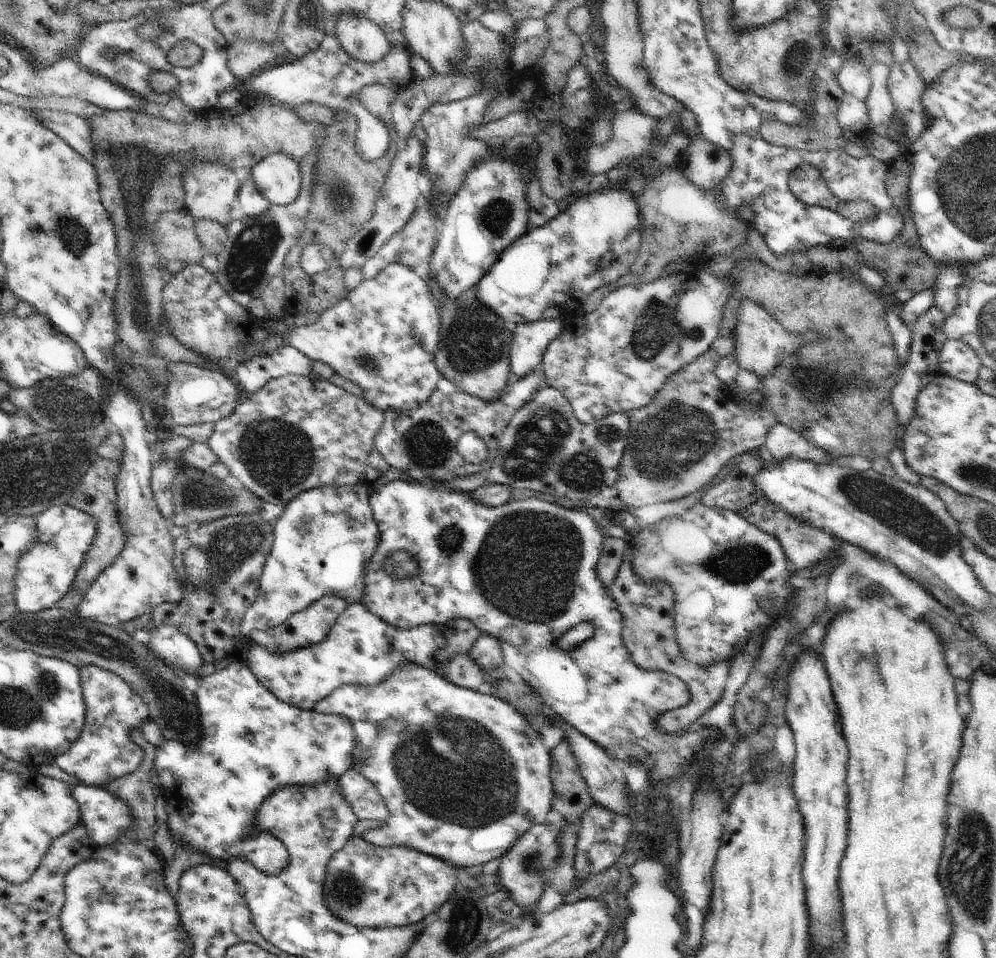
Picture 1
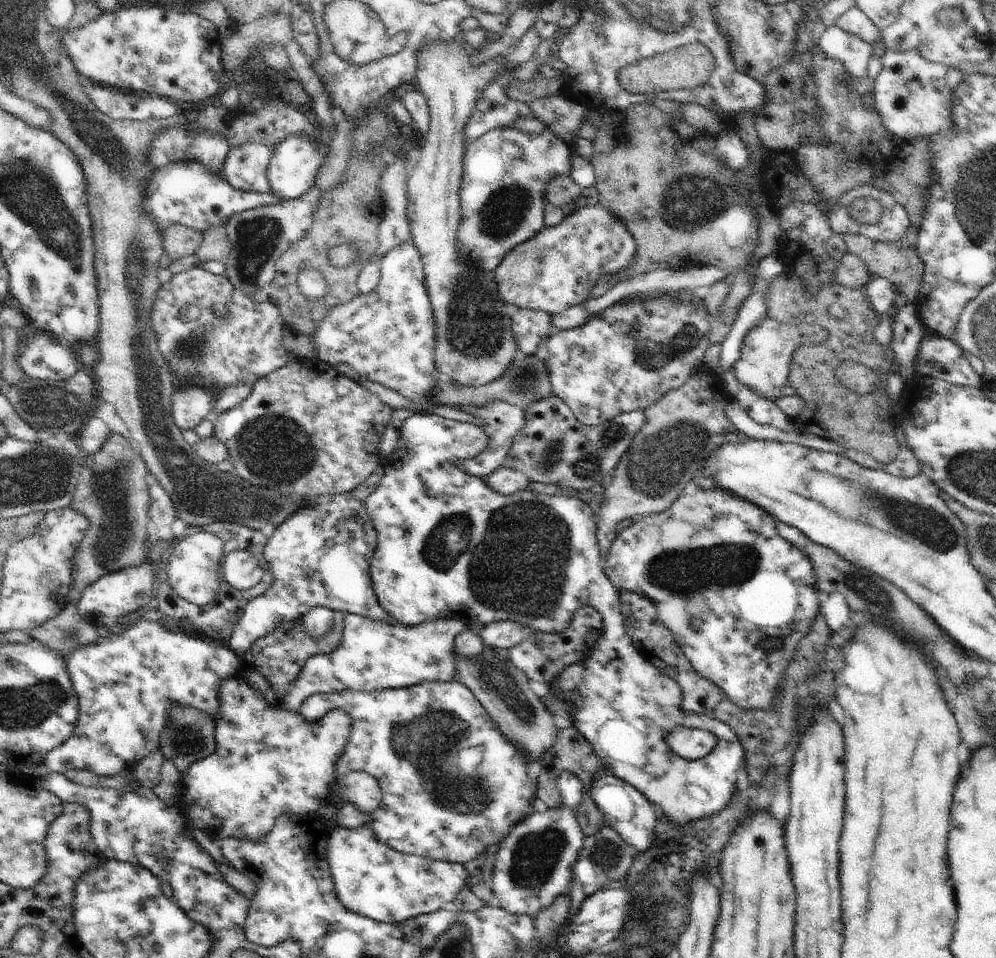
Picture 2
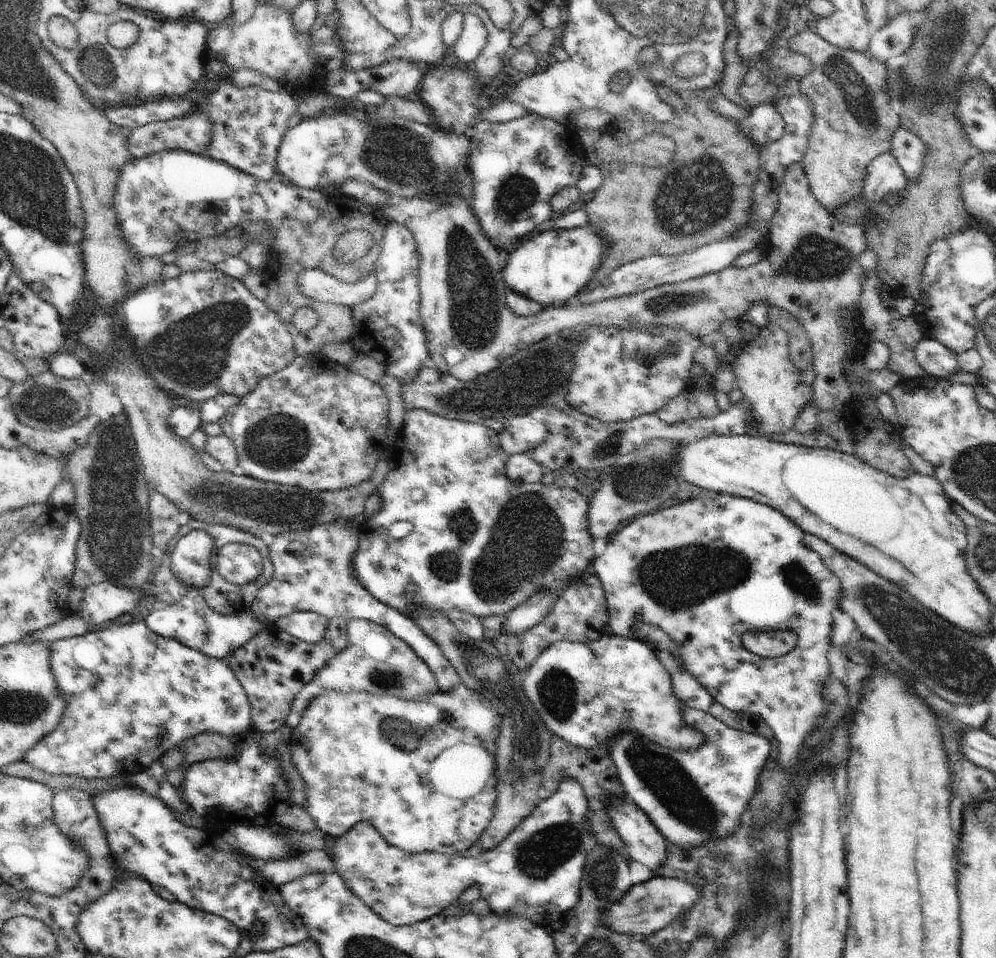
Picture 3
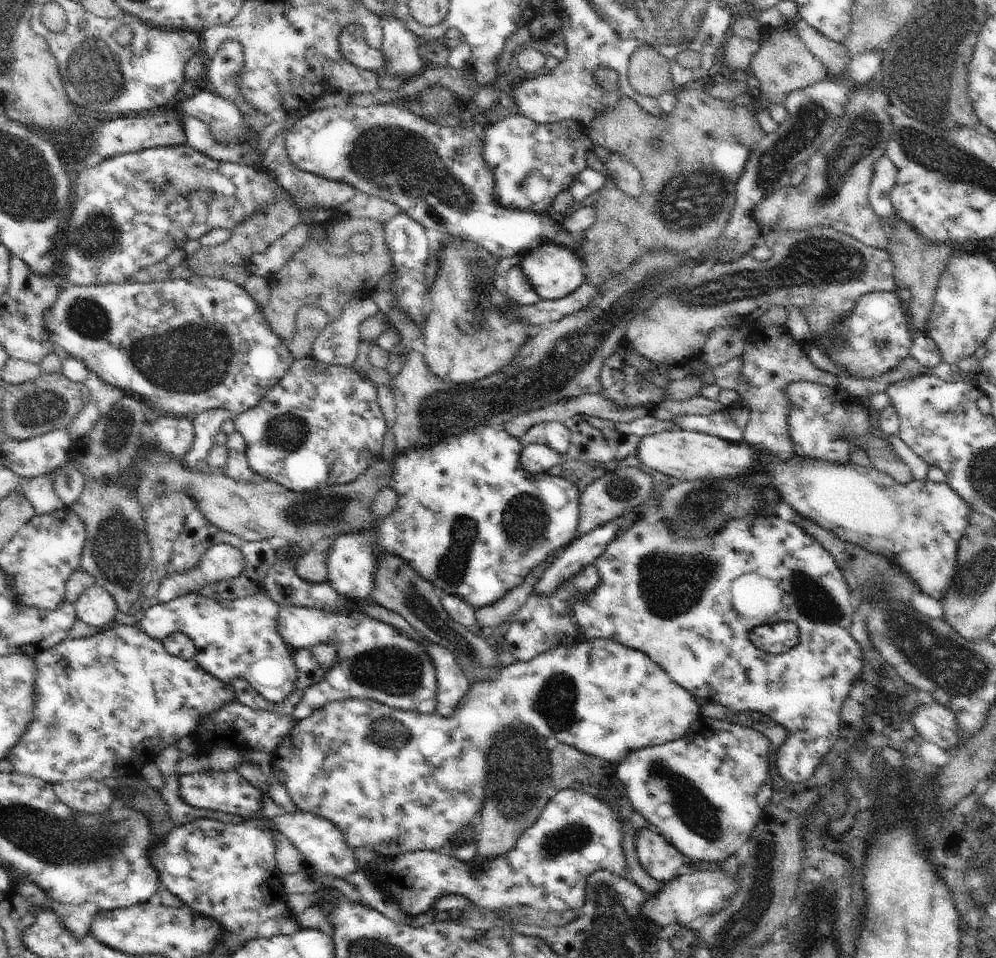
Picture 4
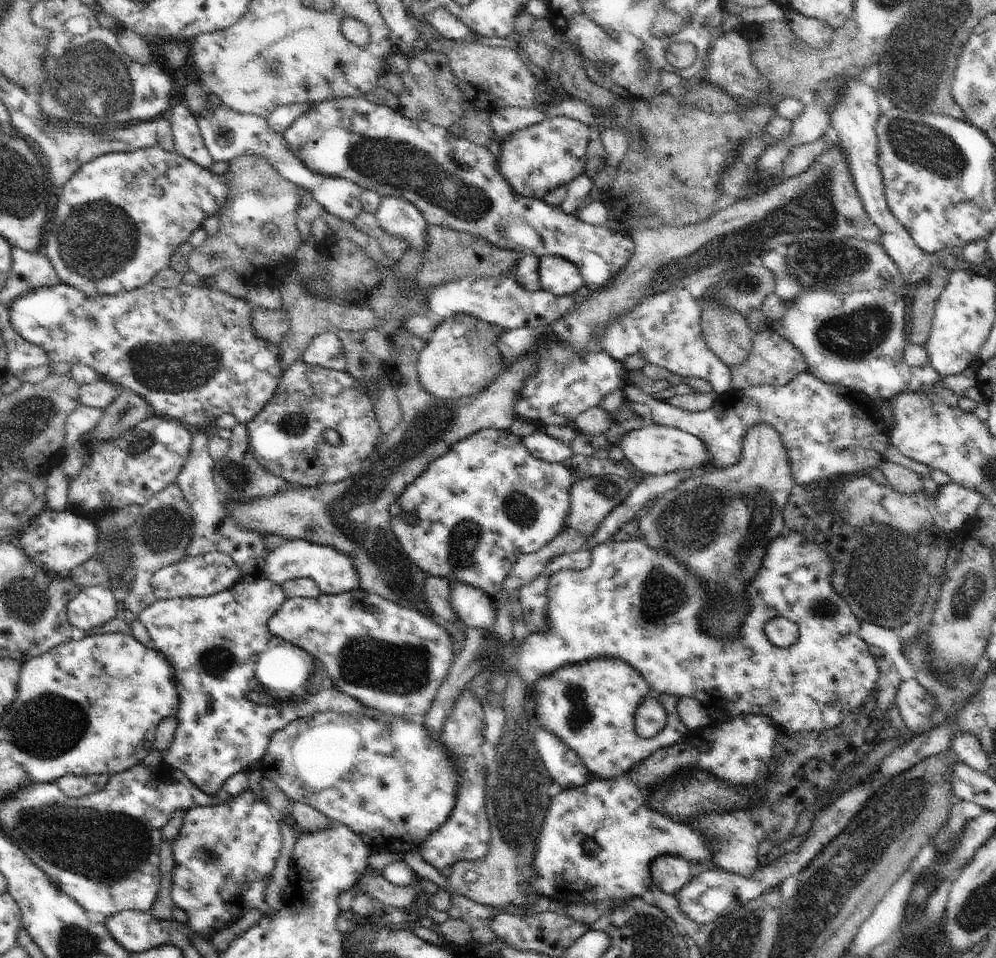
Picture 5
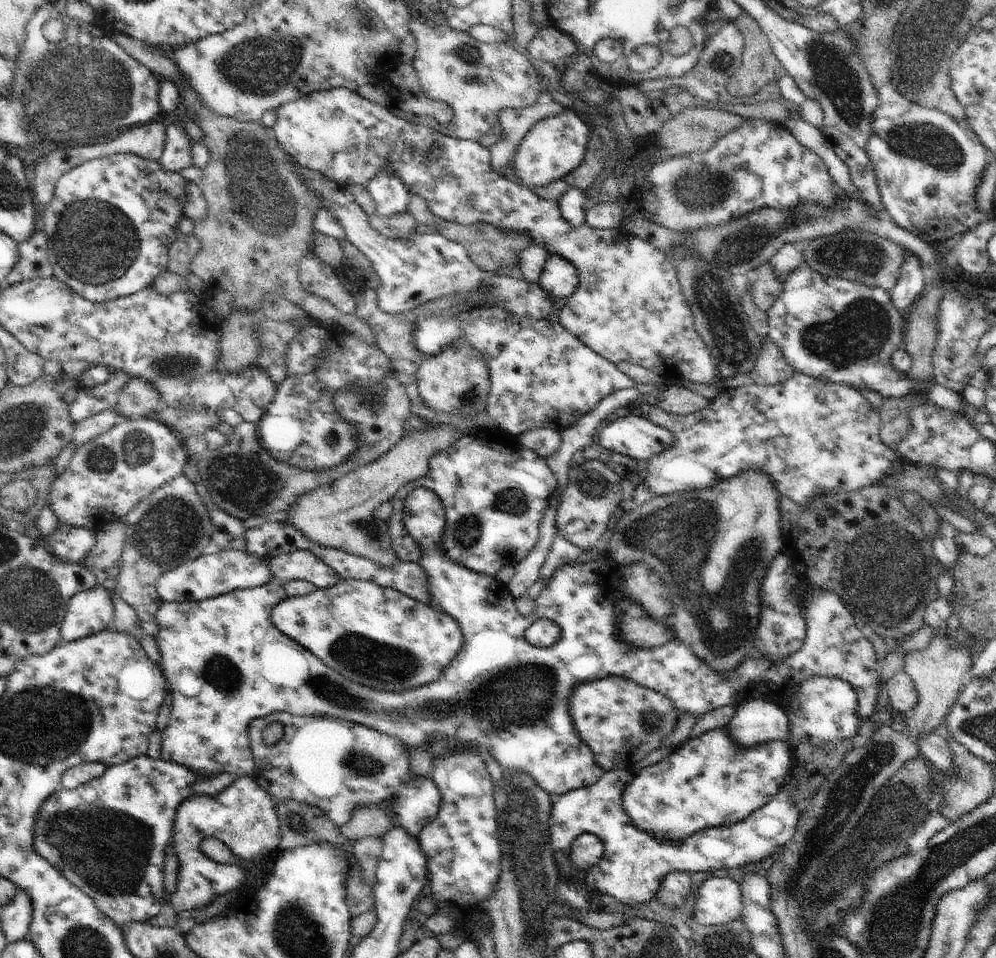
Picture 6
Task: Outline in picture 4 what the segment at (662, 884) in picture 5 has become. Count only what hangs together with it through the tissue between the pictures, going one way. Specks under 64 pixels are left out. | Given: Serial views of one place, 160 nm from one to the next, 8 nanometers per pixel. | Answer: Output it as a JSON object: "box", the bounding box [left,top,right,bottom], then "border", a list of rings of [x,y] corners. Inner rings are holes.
{"box":[635,827,686,883],"border":[[[646,827],[635,833],[637,859],[654,880],[667,883],[675,879],[686,857],[662,835]]]}

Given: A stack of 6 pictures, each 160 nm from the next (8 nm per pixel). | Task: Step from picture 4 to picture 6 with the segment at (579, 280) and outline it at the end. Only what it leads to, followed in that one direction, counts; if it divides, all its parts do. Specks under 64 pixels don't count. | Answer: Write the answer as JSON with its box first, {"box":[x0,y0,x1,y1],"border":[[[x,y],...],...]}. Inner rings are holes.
{"box":[538,255,579,298],"border":[[[550,255],[538,284],[552,297],[570,298],[579,283],[579,272],[576,267],[565,258]]]}

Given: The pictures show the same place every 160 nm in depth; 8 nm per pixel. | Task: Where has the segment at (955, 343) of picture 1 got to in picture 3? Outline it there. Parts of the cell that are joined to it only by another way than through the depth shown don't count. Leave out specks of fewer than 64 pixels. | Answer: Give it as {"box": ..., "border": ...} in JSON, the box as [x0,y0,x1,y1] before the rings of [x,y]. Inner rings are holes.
{"box":[914,337,960,379],"border":[[[928,337],[920,339],[915,346],[914,354],[916,362],[928,375],[948,379],[960,370],[958,355],[936,339]]]}

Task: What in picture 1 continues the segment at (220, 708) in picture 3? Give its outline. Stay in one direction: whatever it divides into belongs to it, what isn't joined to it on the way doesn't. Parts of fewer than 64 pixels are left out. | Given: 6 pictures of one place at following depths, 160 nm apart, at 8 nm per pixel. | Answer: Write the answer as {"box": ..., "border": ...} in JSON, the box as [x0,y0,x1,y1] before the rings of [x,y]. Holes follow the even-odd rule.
{"box":[52,625,202,787],"border":[[[164,625],[156,626],[149,631],[150,640],[146,645],[159,658],[159,661],[164,661],[170,665],[174,670],[180,668],[186,674],[194,675],[197,678],[197,672],[201,669],[202,657],[198,647],[190,637],[181,633],[176,627]],[[86,665],[79,669],[83,688],[83,697],[86,705],[85,721],[78,740],[64,754],[58,755],[52,762],[64,772],[72,774],[82,785],[105,787],[117,778],[126,776],[138,770],[143,761],[144,752],[129,735],[132,729],[140,729],[142,723],[149,719],[149,712],[143,698],[140,698],[130,685],[117,674],[97,667]]]}

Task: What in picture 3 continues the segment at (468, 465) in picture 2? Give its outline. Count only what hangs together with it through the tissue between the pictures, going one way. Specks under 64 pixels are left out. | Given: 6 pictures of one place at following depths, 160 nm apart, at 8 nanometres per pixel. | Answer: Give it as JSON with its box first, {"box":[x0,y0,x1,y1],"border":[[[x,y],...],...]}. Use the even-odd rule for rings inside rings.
{"box":[499,414,548,459],"border":[[[530,414],[518,415],[501,420],[504,430],[499,434],[499,450],[507,459],[516,453],[527,453],[548,436],[546,425]]]}

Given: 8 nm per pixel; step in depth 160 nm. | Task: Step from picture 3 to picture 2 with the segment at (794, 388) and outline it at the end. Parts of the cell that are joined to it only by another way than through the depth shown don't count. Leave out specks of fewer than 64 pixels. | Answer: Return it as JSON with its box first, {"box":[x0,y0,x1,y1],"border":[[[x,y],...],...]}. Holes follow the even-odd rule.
{"box":[735,317,829,401],"border":[[[770,317],[759,320],[744,337],[741,355],[735,364],[735,375],[743,386],[757,390],[762,396],[774,401],[781,396],[781,391],[788,383],[792,352],[802,344],[824,344],[829,332],[818,323],[802,323],[799,327],[778,322]]]}

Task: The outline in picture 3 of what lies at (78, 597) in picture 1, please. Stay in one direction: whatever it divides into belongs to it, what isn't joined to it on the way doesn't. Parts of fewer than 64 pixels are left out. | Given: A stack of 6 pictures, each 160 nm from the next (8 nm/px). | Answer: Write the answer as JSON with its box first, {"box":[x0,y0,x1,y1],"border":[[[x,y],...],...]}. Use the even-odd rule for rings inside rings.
{"box":[66,412,155,589],"border":[[[122,412],[118,416],[101,421],[90,435],[87,445],[68,457],[66,469],[75,490],[72,510],[78,515],[82,525],[75,548],[77,559],[73,572],[73,586],[85,589],[101,582],[111,582],[123,587],[143,586],[155,570],[155,564],[152,562],[155,550],[149,515],[150,492],[126,413]]]}

